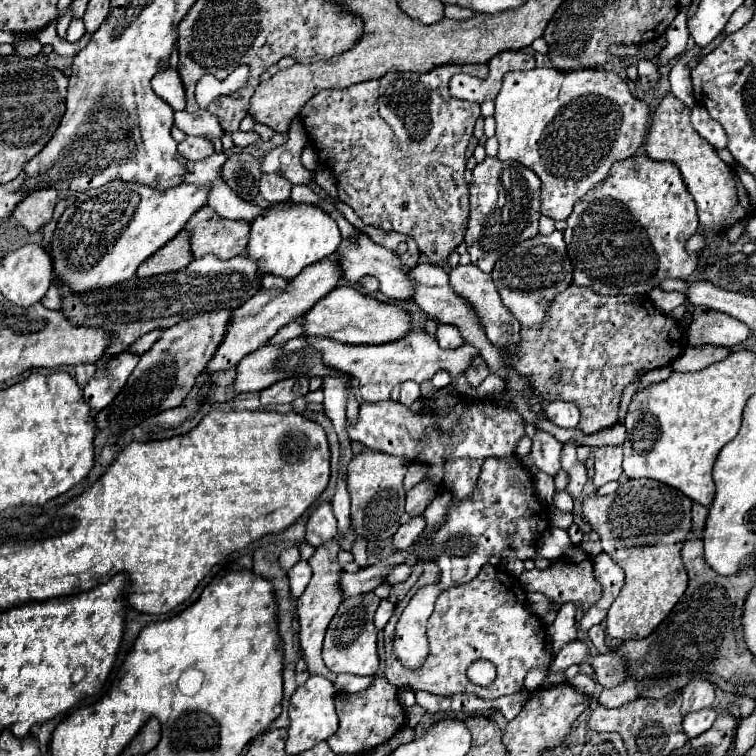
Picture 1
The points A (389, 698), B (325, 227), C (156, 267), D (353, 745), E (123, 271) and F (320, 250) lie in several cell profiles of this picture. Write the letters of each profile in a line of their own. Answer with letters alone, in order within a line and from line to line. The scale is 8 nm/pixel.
A D
B F
C
E

